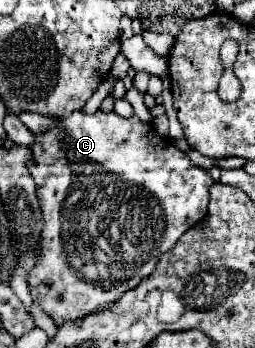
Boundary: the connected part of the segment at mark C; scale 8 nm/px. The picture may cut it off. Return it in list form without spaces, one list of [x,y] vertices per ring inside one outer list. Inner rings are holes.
[[[77,110],[75,114],[71,114],[67,118],[59,118],[55,128],[49,128],[45,132],[35,134],[35,142],[31,144],[31,152],[33,152],[33,158],[27,162],[27,168],[35,180],[35,186],[37,186],[37,198],[39,198],[41,210],[43,210],[45,226],[43,226],[41,240],[39,240],[39,260],[27,276],[27,284],[29,284],[29,294],[33,298],[37,298],[37,304],[41,306],[41,310],[45,314],[49,314],[57,326],[61,326],[61,322],[85,318],[87,314],[93,314],[95,310],[119,300],[127,290],[139,286],[139,282],[143,282],[143,278],[153,274],[155,264],[159,260],[159,254],[165,254],[167,250],[171,250],[177,244],[177,240],[207,214],[209,188],[213,184],[213,178],[209,176],[209,172],[195,166],[187,154],[177,150],[169,140],[159,137],[151,124],[145,124],[135,116],[133,118],[121,118],[115,112],[105,114],[105,112],[97,110],[95,114],[85,114],[85,112]]]

